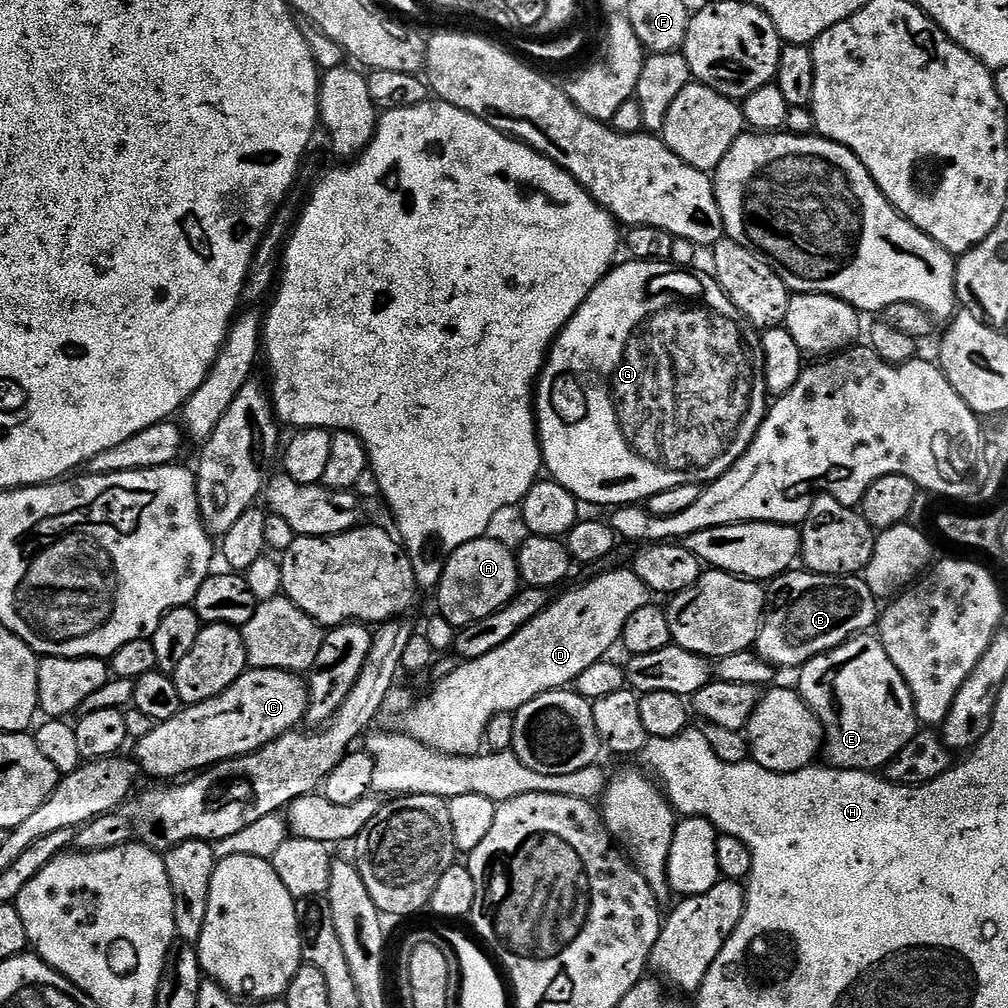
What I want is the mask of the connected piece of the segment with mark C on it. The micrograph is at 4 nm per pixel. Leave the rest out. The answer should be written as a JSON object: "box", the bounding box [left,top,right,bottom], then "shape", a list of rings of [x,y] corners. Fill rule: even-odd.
{"box":[134,667,308,782],"shape":[[[249,667],[229,688],[222,690],[222,694],[206,702],[187,705],[178,714],[174,714],[174,718],[159,721],[150,730],[150,734],[146,734],[146,738],[135,741],[134,760],[143,775],[145,772],[146,775],[160,780],[156,782],[172,782],[189,774],[199,774],[215,768],[226,760],[249,756],[251,752],[273,744],[280,736],[299,729],[305,723],[307,714],[308,685],[297,673],[283,672],[277,668]]]}

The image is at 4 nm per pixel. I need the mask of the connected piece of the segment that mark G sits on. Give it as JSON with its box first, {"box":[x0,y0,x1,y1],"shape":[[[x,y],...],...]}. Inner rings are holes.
{"box":[534,259,770,506],"shape":[[[629,259],[628,264],[617,263],[615,267],[609,271],[608,275],[603,276],[598,282],[598,286],[586,298],[586,302],[582,302],[582,306],[572,316],[572,320],[563,328],[552,342],[552,351],[548,353],[544,370],[540,373],[538,387],[534,392],[534,407],[536,409],[536,427],[540,437],[540,454],[542,457],[543,467],[546,469],[547,475],[555,480],[557,484],[563,486],[571,496],[576,497],[577,501],[588,504],[612,504],[611,506],[636,506],[641,502],[648,501],[654,494],[662,494],[666,490],[674,490],[674,486],[686,486],[687,484],[698,484],[707,486],[713,480],[717,480],[722,474],[726,474],[726,470],[730,470],[730,466],[734,466],[734,462],[738,462],[738,458],[742,458],[742,454],[746,454],[746,450],[750,446],[750,442],[754,442],[754,438],[758,434],[758,430],[764,421],[764,414],[770,407],[770,397],[768,387],[764,381],[764,358],[762,355],[762,340],[758,335],[757,329],[748,326],[740,312],[734,306],[734,302],[730,302],[730,298],[724,295],[722,286],[711,275],[695,276],[692,272],[668,272],[669,265],[664,262],[649,262],[646,260]]]}

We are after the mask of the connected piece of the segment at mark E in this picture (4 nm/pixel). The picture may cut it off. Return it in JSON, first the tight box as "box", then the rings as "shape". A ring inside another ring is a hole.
{"box":[798,634,918,772],"shape":[[[861,634],[854,636],[844,644],[839,644],[839,646],[831,648],[828,652],[823,652],[820,656],[814,657],[813,660],[803,665],[799,669],[798,675],[800,675],[800,684],[798,683],[799,694],[804,699],[805,704],[810,706],[812,713],[820,720],[820,727],[822,729],[822,756],[823,759],[828,759],[825,761],[831,767],[858,770],[859,772],[872,772],[873,770],[883,769],[916,736],[918,721],[916,711],[914,710],[914,698],[910,694],[910,686],[906,686],[902,674],[898,674],[898,666],[894,666],[894,662],[890,662],[890,654],[886,654],[882,642],[875,635]]]}

